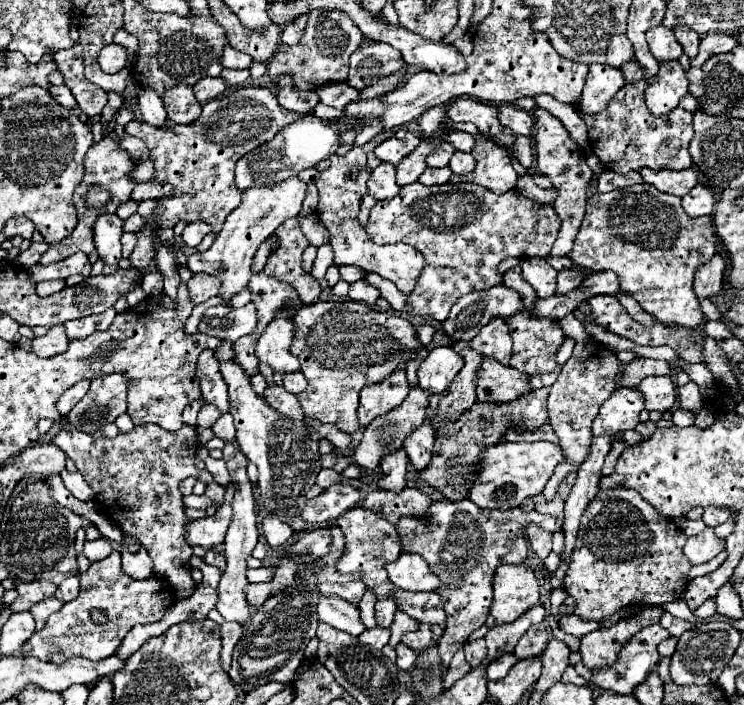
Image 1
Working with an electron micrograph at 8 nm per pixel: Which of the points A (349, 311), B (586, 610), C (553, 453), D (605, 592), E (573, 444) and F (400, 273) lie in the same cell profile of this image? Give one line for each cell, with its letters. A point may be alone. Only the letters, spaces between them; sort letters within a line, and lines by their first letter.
A
B D
C
E
F

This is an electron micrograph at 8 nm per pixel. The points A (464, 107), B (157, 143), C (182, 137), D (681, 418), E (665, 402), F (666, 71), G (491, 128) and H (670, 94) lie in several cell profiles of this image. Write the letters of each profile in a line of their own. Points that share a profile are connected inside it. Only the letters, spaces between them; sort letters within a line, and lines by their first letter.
A G
B C
D
E
F H

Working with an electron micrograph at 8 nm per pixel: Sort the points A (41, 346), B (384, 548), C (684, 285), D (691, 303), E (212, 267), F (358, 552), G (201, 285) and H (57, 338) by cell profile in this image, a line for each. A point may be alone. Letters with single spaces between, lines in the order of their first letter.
A H
B F
C D
E
G

